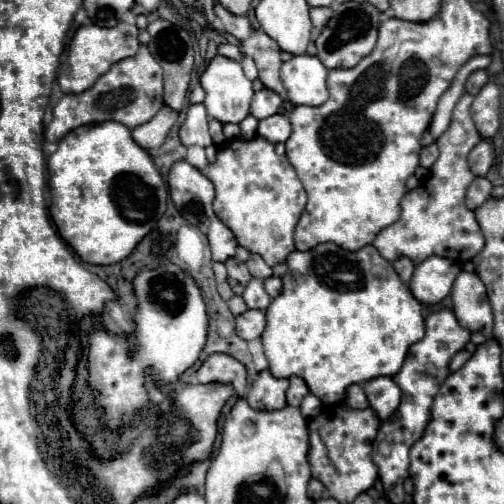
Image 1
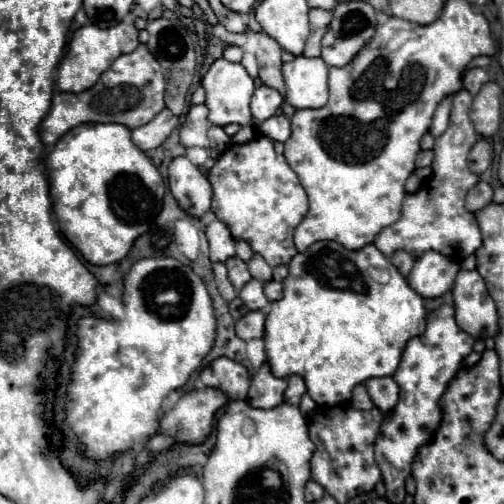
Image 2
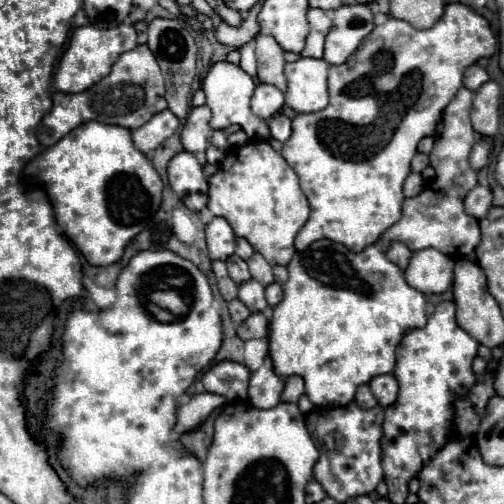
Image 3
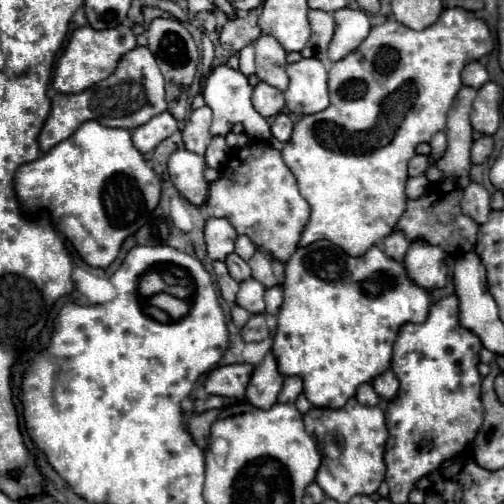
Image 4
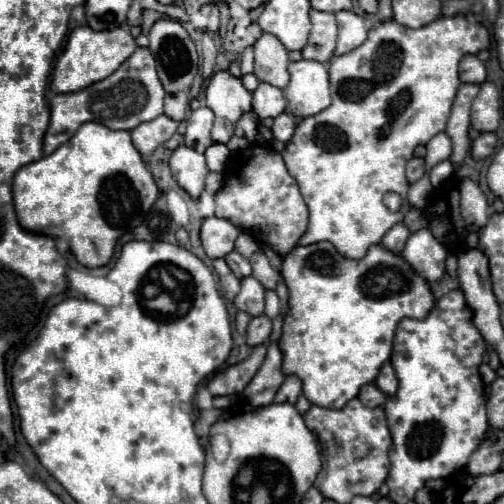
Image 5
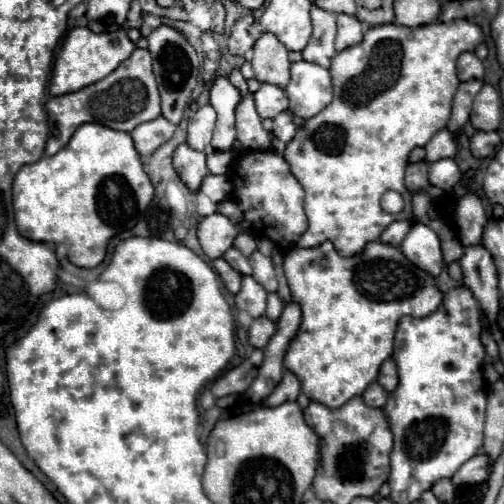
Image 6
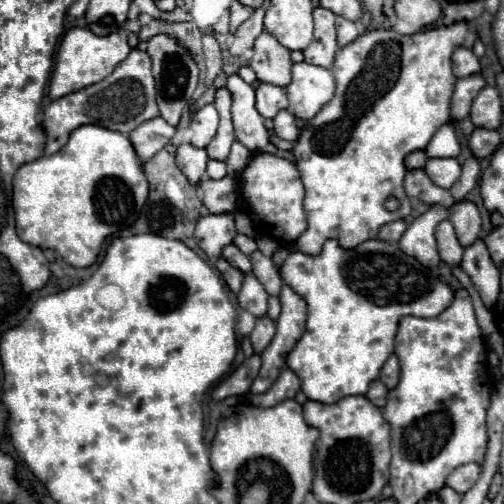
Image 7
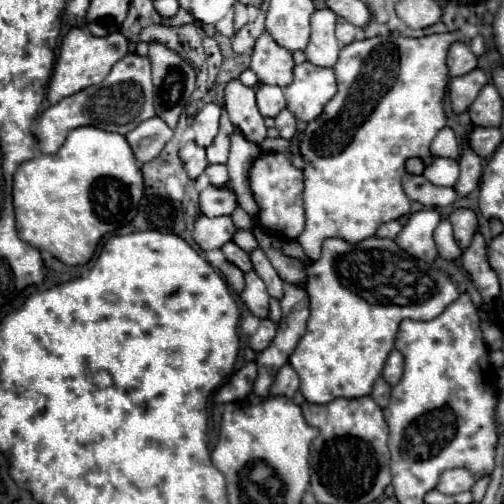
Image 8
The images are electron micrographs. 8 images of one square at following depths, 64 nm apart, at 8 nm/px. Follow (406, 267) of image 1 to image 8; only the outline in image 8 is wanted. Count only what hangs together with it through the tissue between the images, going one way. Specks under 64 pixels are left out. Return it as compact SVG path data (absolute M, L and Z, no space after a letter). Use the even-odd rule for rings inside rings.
M392 220L392 222L386 222L386 224L382 224L380 228L378 228L378 232L376 232L376 236L380 236L380 238L390 238L390 240L394 240L398 234L400 234L400 228L402 228L402 222L398 222L398 220Z

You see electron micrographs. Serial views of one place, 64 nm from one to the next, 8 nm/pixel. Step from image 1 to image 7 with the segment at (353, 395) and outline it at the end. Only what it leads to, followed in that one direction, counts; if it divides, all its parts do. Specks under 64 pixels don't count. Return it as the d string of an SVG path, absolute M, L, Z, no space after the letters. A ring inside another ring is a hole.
M374 380L370 384L370 390L366 392L366 398L372 400L372 404L376 404L376 406L384 406L386 404L386 394L388 394L388 388L380 380Z

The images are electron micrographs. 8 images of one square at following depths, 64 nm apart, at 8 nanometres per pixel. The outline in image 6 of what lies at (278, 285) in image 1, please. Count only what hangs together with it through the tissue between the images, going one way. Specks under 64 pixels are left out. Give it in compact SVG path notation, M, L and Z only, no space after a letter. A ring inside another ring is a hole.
M268 294L266 316L268 316L272 322L276 322L276 320L280 318L280 314L282 314L282 302L280 302L280 298L278 298L276 294Z

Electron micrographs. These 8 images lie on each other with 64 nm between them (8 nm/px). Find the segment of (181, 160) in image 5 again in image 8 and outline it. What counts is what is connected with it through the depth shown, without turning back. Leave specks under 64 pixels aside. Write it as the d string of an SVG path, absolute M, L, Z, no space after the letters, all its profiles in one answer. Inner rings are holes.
M188 142L180 148L180 160L184 164L184 170L186 174L196 180L208 166L208 160L206 160L206 150L196 146L194 142Z

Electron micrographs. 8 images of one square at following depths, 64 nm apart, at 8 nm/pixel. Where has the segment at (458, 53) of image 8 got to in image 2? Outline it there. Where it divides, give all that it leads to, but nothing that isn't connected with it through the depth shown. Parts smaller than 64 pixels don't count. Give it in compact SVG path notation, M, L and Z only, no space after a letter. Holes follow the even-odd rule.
M472 68L472 70L468 70L468 74L466 74L466 78L464 78L464 90L468 90L472 96L474 94L478 94L480 92L480 88L484 86L488 82L488 74L486 74L486 70L484 68Z

